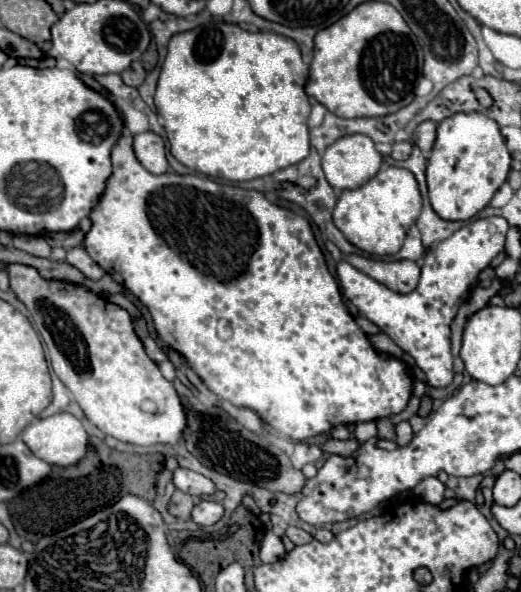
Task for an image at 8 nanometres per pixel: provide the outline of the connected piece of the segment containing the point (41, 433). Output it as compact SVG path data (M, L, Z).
M67 412L31 422L21 432L21 440L29 444L35 456L41 456L41 460L51 466L73 466L87 452L87 432L83 424Z

